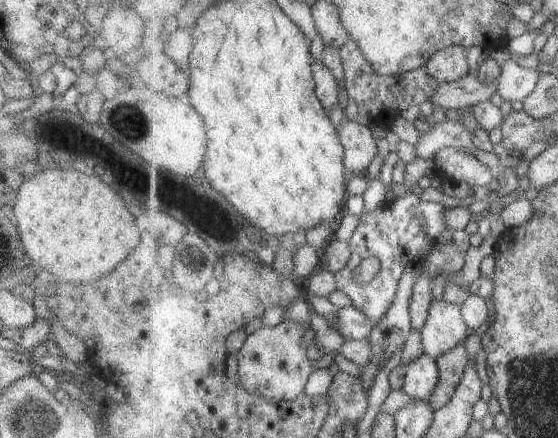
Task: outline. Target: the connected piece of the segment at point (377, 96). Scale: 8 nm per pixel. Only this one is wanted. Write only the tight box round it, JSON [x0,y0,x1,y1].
[341,39,441,128]

